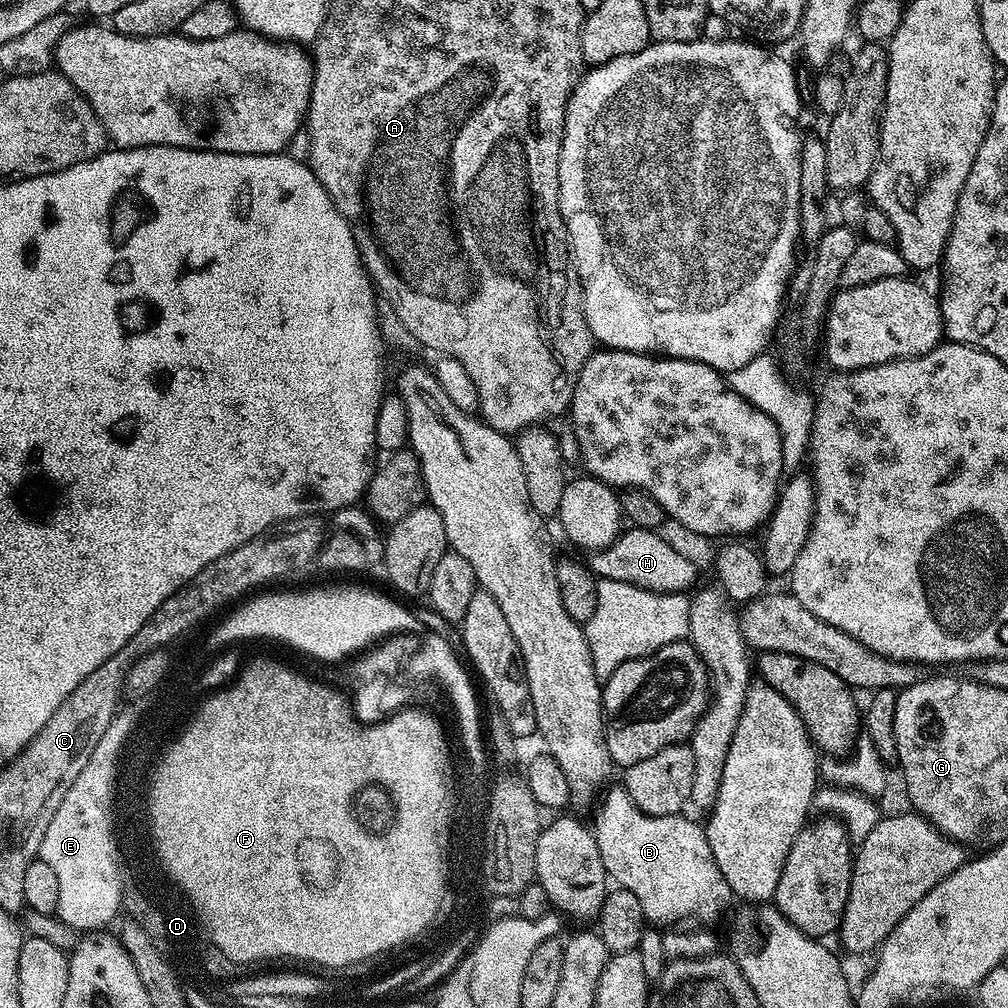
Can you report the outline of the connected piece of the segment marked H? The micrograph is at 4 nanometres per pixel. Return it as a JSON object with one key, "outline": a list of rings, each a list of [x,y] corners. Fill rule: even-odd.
{"outline":[[[629,527],[621,531],[610,546],[601,548],[591,553],[590,567],[592,575],[601,580],[613,580],[614,582],[626,582],[635,588],[641,588],[647,592],[658,592],[661,594],[684,594],[687,588],[696,580],[696,568],[671,544],[668,540],[660,537],[659,531],[651,532],[645,528]]]}

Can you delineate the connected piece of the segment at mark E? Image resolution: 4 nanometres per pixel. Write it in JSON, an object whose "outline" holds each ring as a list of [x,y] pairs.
{"outline":[[[113,718],[110,726],[98,738],[86,766],[74,778],[74,786],[54,810],[50,826],[42,838],[39,860],[54,869],[58,877],[58,906],[56,916],[73,930],[100,930],[111,925],[119,913],[121,890],[112,876],[112,836],[108,836],[108,820],[113,814],[113,797],[116,787],[117,763],[125,751],[130,728]]]}

